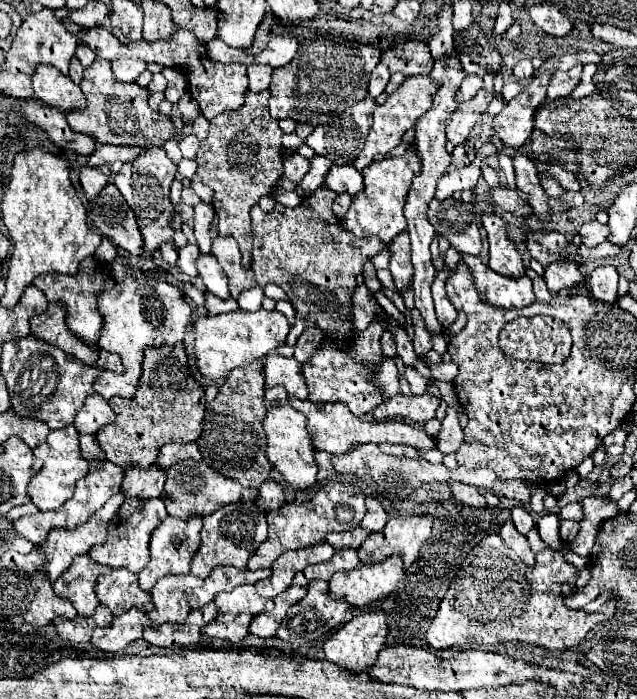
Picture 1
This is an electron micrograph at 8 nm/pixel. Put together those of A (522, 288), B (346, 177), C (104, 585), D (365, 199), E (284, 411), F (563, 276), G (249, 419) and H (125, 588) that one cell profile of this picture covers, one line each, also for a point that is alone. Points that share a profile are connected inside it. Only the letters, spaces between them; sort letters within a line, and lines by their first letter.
A
B
C H
D
E
F
G

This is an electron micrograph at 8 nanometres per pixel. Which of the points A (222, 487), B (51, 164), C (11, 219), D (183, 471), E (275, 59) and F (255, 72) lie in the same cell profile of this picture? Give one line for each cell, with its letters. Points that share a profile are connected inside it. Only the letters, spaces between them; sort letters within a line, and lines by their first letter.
A D
B C
E
F

